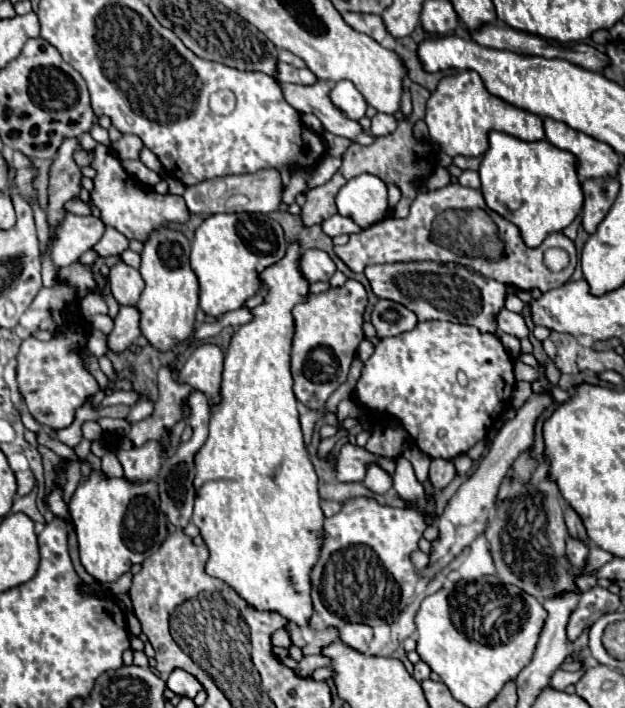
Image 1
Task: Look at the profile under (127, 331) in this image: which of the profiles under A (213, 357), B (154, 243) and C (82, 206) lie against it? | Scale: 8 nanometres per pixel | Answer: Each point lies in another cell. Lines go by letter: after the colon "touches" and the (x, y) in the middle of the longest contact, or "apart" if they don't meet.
A: apart
B: touches (139, 319)
C: apart

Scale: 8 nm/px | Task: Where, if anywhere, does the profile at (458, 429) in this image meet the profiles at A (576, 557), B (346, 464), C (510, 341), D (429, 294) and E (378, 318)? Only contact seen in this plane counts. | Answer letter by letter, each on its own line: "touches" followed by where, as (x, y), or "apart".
A: apart
B: apart
C: touches (504, 346)
D: touches (459, 322)
E: touches (400, 333)

